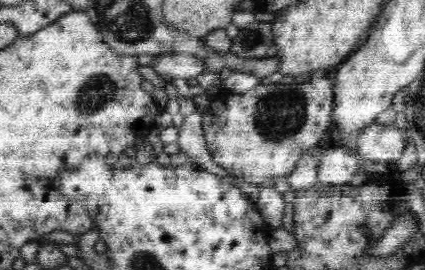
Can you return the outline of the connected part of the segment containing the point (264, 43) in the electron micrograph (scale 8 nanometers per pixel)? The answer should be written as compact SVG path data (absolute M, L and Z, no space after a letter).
M270 22L249 24L239 28L238 34L232 39L230 52L237 57L251 58L276 58L277 46L273 42L273 30Z

